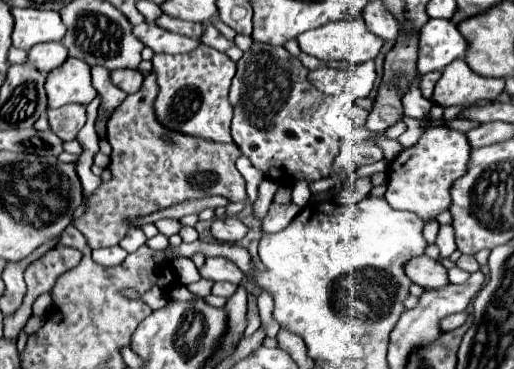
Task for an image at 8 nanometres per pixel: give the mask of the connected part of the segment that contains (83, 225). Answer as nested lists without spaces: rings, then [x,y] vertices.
[[[150,73],[140,91],[128,95],[108,121],[106,139],[112,145],[108,165],[112,179],[102,183],[100,189],[88,197],[86,211],[74,221],[76,229],[84,233],[92,249],[118,245],[132,227],[128,225],[122,229],[122,223],[128,219],[172,207],[186,199],[202,199],[208,195],[222,195],[230,201],[246,199],[244,179],[234,165],[240,155],[236,143],[208,143],[188,139],[176,131],[166,131],[158,123],[152,109],[156,91],[158,87],[154,85],[154,73]]]

